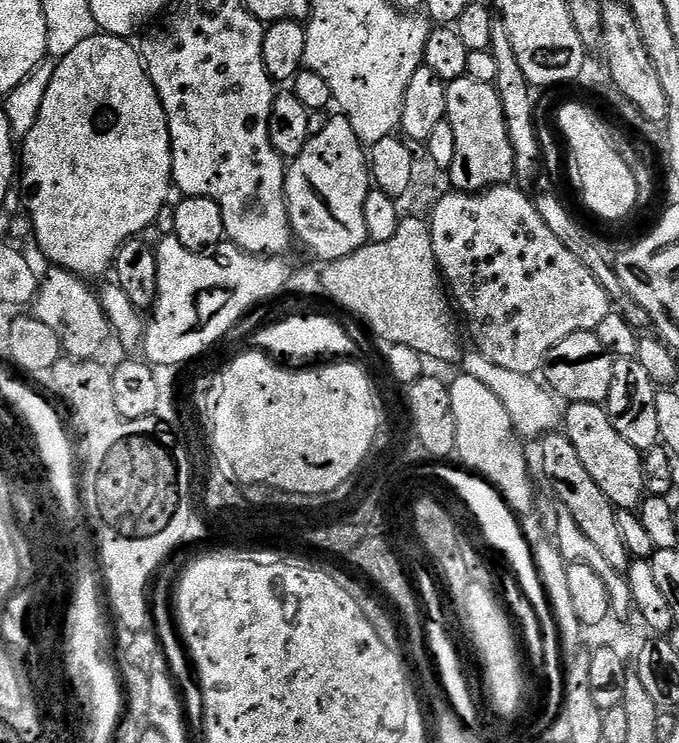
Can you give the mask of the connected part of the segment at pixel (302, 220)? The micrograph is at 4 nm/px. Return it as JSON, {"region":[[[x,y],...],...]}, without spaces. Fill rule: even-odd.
{"region":[[[329,115],[326,127],[308,137],[302,154],[291,157],[284,174],[284,193],[288,199],[288,220],[292,223],[293,237],[299,243],[301,240],[320,262],[341,260],[354,254],[362,245],[369,243],[364,213],[369,191],[370,169],[365,145],[360,143],[358,134],[354,134],[354,126],[350,126],[347,116]]]}

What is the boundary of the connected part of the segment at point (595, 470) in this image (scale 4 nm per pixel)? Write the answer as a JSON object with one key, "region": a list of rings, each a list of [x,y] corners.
{"region":[[[578,402],[568,404],[562,412],[562,431],[574,442],[574,450],[578,450],[578,458],[582,458],[582,466],[586,466],[590,478],[598,482],[598,487],[610,502],[620,510],[639,509],[645,499],[644,490],[644,458],[641,452],[610,422],[607,411],[599,404]]]}

